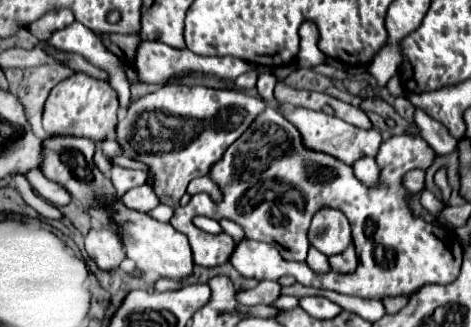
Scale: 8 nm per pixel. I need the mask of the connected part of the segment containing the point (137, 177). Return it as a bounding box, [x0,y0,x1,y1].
[110,166,146,196]

